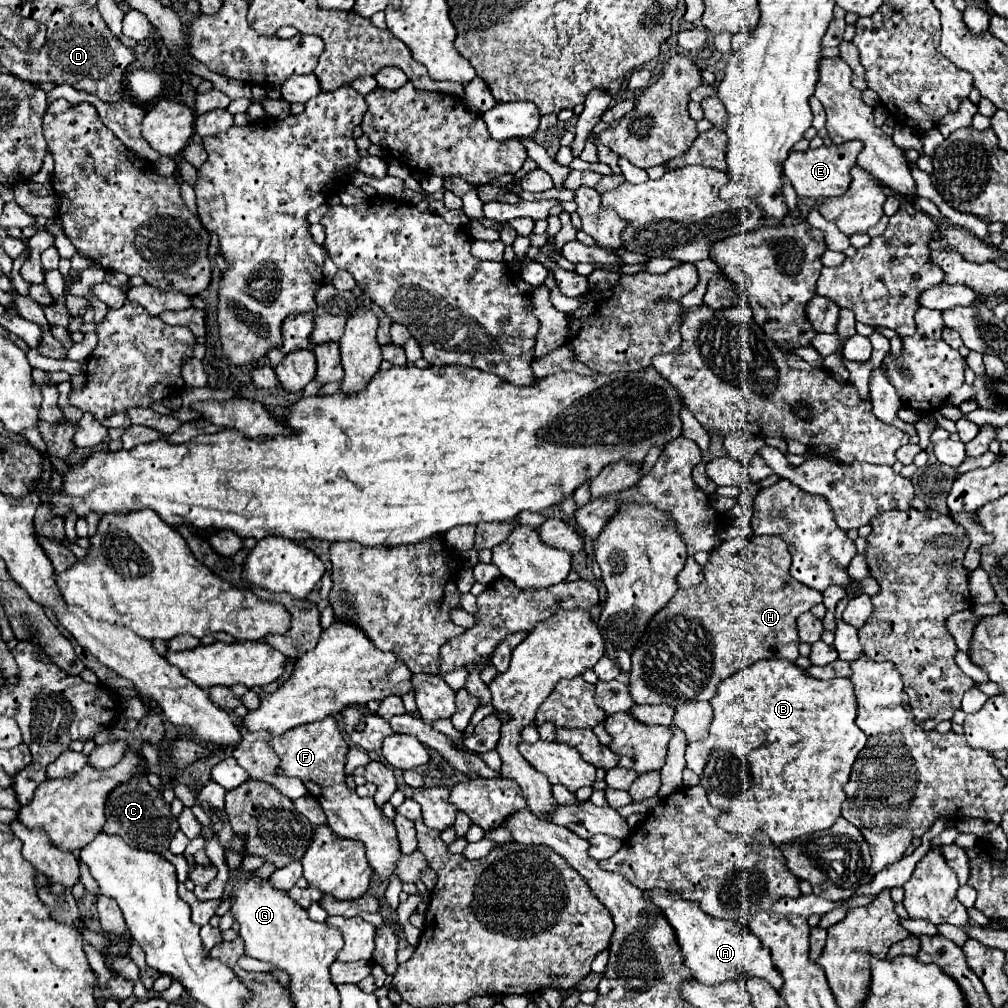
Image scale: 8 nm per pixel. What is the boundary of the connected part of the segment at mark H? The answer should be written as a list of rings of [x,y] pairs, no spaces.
[[[752,536],[752,538],[730,538],[726,540],[724,544],[720,544],[714,552],[710,552],[710,558],[704,566],[704,580],[694,586],[694,588],[680,588],[672,600],[660,610],[656,612],[642,638],[638,640],[638,644],[632,648],[632,668],[630,668],[630,694],[634,698],[636,704],[670,704],[670,706],[680,706],[680,704],[688,704],[688,702],[696,702],[696,700],[712,700],[716,696],[716,690],[718,690],[718,684],[732,676],[734,672],[742,670],[742,668],[748,668],[752,666],[754,662],[758,660],[764,660],[764,658],[784,658],[784,660],[790,660],[790,662],[796,662],[796,658],[800,656],[798,654],[798,644],[800,644],[800,638],[798,638],[798,632],[796,632],[796,616],[800,616],[802,612],[808,612],[812,606],[820,604],[822,602],[822,594],[816,592],[814,588],[804,588],[804,584],[796,584],[796,580],[792,580],[792,576],[788,576],[788,568],[790,568],[790,556],[788,556],[788,548],[784,544],[784,540],[776,538],[776,536]]]

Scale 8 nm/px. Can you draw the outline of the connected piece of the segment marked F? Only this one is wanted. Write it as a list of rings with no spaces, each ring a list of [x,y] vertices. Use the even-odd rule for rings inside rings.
[[[328,716],[320,722],[302,724],[300,728],[292,728],[292,732],[272,738],[270,746],[278,754],[280,768],[284,770],[284,774],[300,778],[304,782],[308,794],[316,796],[316,800],[322,804],[332,832],[342,838],[360,840],[366,846],[368,864],[372,866],[372,870],[380,882],[384,882],[396,874],[396,876],[400,876],[402,882],[416,882],[418,878],[422,878],[428,890],[434,888],[436,874],[428,868],[424,856],[420,856],[418,850],[410,856],[404,856],[400,852],[400,842],[396,836],[394,822],[390,822],[382,814],[382,810],[376,808],[372,798],[360,798],[360,796],[356,796],[354,790],[350,790],[346,786],[344,764],[346,764],[348,744],[344,742],[342,732],[338,730],[338,724],[332,716]]]

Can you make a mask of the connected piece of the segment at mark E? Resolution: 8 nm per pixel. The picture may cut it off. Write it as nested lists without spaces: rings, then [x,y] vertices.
[[[844,142],[840,146],[830,144],[830,146],[820,146],[816,150],[808,148],[806,152],[792,152],[782,168],[784,174],[790,178],[796,194],[800,198],[834,198],[834,196],[842,196],[848,186],[850,186],[850,170],[856,164],[856,156],[860,154],[862,144],[860,142]]]

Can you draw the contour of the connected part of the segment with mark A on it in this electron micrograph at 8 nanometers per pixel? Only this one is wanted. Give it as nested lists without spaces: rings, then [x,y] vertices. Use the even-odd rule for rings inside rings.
[[[644,892],[644,894],[650,896],[652,902],[656,902],[656,906],[660,906],[666,920],[674,926],[682,956],[686,958],[684,964],[694,972],[696,980],[712,986],[744,976],[744,978],[762,978],[770,982],[774,990],[782,988],[784,980],[776,966],[772,964],[768,948],[750,932],[746,924],[712,918],[706,912],[702,912],[696,902],[682,900],[676,894],[666,892]]]

